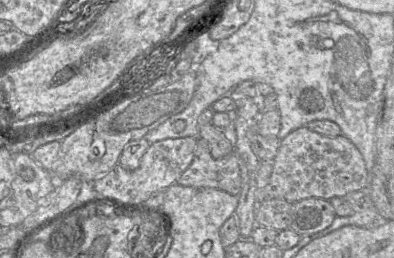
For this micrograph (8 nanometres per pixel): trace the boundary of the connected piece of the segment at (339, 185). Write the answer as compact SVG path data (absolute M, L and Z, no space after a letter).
M302 126L280 140L266 186L266 198L282 199L289 203L307 198L330 200L360 191L366 185L370 185L370 173L362 154L347 137L328 137Z

